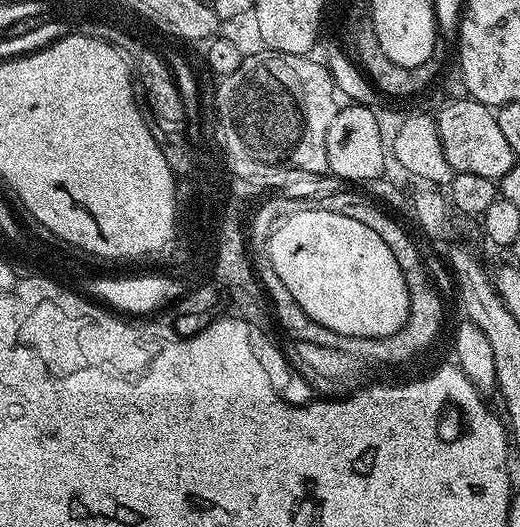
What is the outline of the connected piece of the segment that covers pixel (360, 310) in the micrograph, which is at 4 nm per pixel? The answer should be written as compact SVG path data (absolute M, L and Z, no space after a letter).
M310 209L306 215L297 215L297 219L289 219L289 223L281 226L281 231L275 233L273 239L273 263L277 263L277 271L281 271L281 279L289 283L289 292L297 295L298 301L305 303L305 311L309 315L321 319L321 323L329 323L329 327L337 327L337 333L347 337L359 337L360 339L386 339L393 335L405 323L409 322L409 290L405 284L403 273L399 269L399 261L387 249L387 245L379 237L379 233L373 232L363 221L353 215L340 215L334 211L322 211L320 209Z

